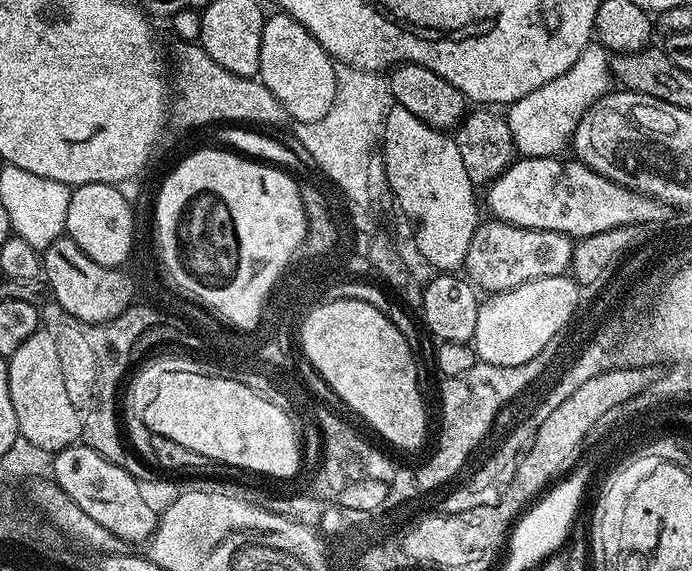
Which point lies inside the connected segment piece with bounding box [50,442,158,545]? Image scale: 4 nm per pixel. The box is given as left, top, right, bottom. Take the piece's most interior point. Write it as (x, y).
(107, 492)

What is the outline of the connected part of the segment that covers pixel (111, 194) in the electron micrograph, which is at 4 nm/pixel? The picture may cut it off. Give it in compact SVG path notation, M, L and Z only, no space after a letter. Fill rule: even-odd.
M77 184L72 188L70 210L66 210L64 231L77 244L82 254L107 268L117 269L129 263L132 239L136 236L138 223L133 215L129 197L120 193L115 184Z

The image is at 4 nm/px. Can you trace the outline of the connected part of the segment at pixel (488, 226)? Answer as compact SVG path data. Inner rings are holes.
M495 218L480 222L470 238L463 265L467 279L485 293L505 292L534 278L563 276L572 267L573 237L550 230L519 228Z

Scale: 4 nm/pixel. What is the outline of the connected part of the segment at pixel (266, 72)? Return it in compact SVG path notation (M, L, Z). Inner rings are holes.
M277 11L269 15L262 26L262 46L258 50L258 79L278 98L289 117L296 119L297 125L313 124L326 114L330 114L330 106L334 106L336 93L336 64L326 50L294 18L285 12Z

